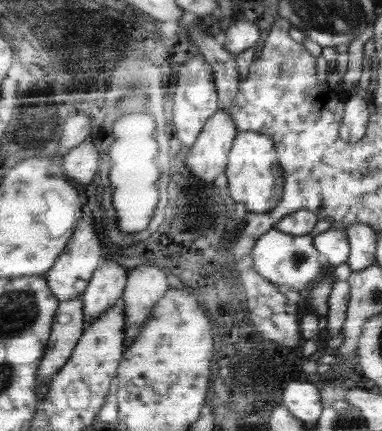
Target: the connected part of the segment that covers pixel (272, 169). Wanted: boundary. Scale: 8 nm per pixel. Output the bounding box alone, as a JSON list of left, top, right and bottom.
[228,131,285,214]

